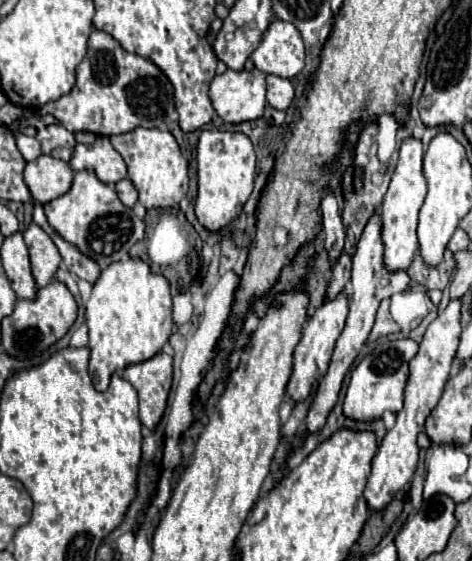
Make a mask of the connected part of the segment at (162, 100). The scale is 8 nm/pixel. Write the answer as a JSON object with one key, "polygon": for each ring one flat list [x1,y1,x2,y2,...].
{"polygon":[[93,31,89,37,87,57,77,67,77,83,71,93,41,109,25,109,21,119,53,115,67,131,89,131,101,137,121,135,135,127,165,129,177,121,173,107,173,87,169,79,149,59,127,53,121,45,103,31]]}

